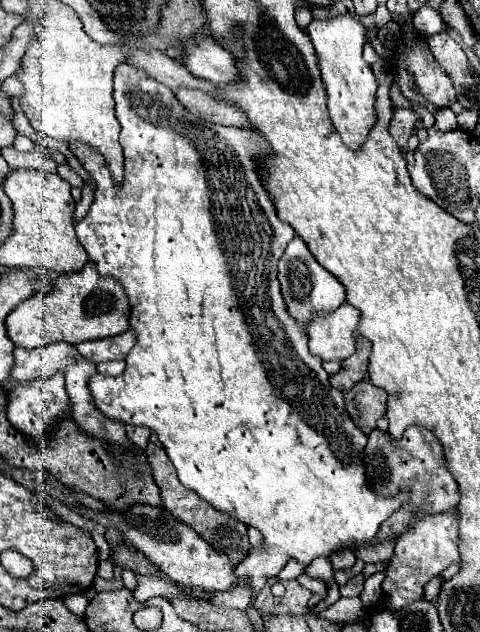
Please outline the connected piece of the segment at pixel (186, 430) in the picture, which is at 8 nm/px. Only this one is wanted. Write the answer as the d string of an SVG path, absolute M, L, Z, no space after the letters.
M118 64L114 70L114 100L116 100L116 118L122 124L120 132L120 144L124 148L124 186L116 190L108 168L104 166L102 156L98 156L92 148L80 142L72 142L72 152L78 156L78 160L84 164L88 174L96 180L96 194L94 202L90 206L90 212L84 216L82 222L76 224L76 236L80 244L86 248L88 258L96 264L96 270L102 276L116 278L122 288L126 290L128 302L130 302L130 326L136 332L136 344L126 356L126 370L120 376L104 376L94 374L88 382L90 394L94 398L96 408L102 412L102 416L116 420L120 424L132 424L132 426L146 426L152 432L156 432L158 440L162 442L168 458L172 460L180 482L194 490L200 498L204 498L208 504L218 508L220 512L228 512L232 518L240 520L246 526L254 526L264 536L264 544L259 555L253 555L253 548L236 567L236 584L228 592L208 592L202 598L186 596L190 600L208 602L216 608L224 610L246 610L256 600L258 592L264 588L268 578L276 576L288 558L294 558L302 564L310 564L318 556L330 556L332 552L350 546L354 542L366 542L372 540L380 528L380 524L404 502L408 500L408 494L400 494L396 498L380 498L378 494L370 492L366 488L364 478L364 464L362 464L362 450L366 446L366 434L356 428L344 408L344 396L340 390L334 390L328 382L328 374L322 368L322 360L318 356L312 356L308 350L308 336L306 326L292 320L292 316L286 312L280 284L276 278L276 264L284 254L284 248L294 238L294 230L282 222L276 216L276 210L272 208L272 202L262 188L258 174L256 174L256 158L260 154L268 154L270 146L264 138L260 138L252 130L242 128L228 128L218 124L198 124L190 116L190 112L176 100L172 90L152 78L148 78L142 70L132 68L128 64Z

